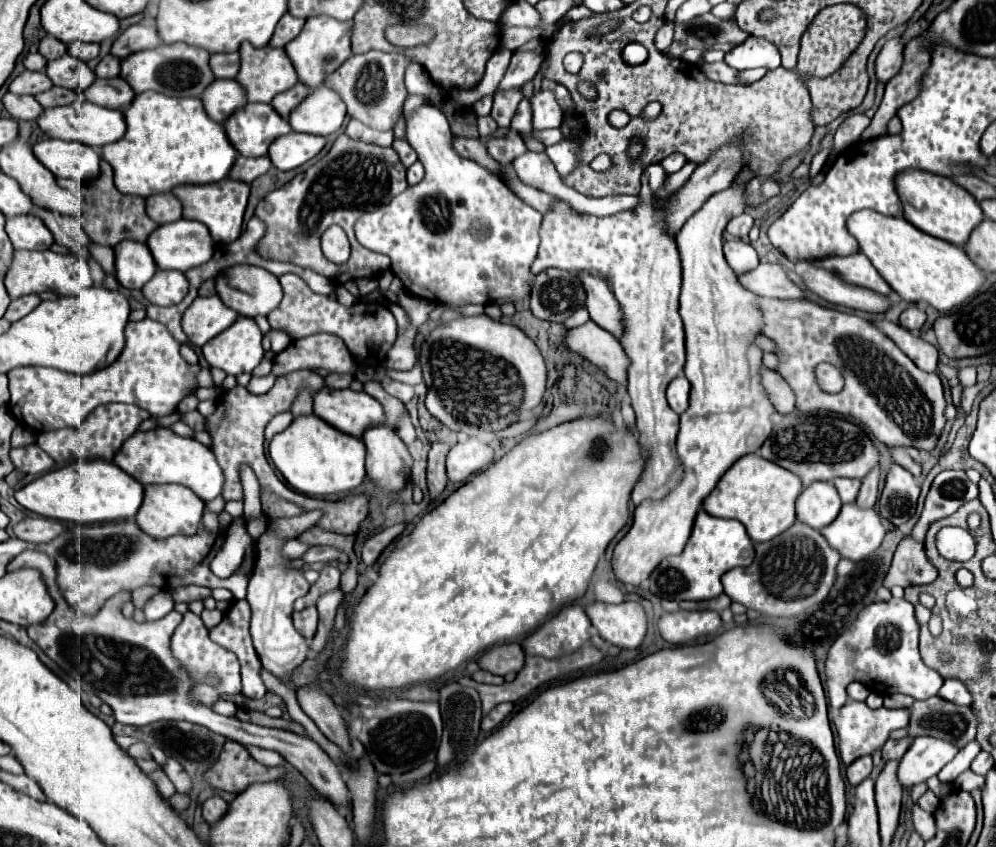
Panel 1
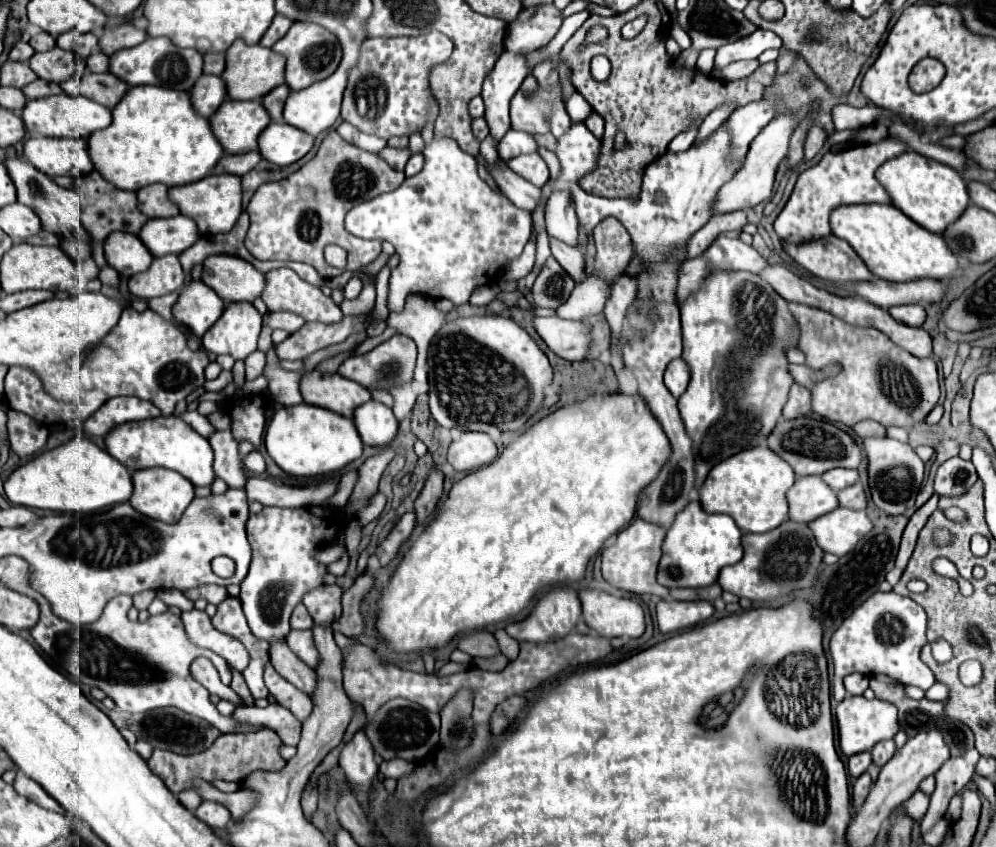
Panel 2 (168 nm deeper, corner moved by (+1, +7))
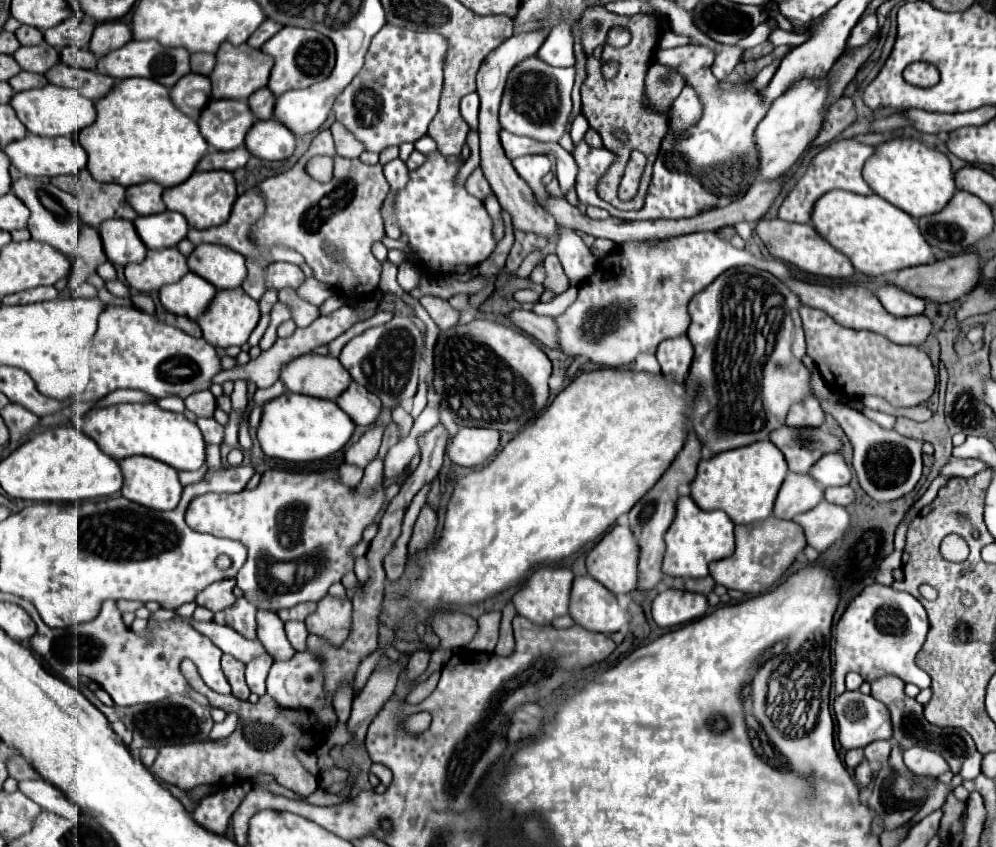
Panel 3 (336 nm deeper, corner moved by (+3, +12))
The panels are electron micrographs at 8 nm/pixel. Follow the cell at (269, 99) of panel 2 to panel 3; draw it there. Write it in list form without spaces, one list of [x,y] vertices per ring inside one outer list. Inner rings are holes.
[[[260,88],[258,92],[254,92],[248,98],[248,106],[252,108],[252,114],[256,116],[256,120],[268,120],[268,118],[272,118],[274,102],[276,102],[276,98],[274,98],[274,94],[268,88]]]

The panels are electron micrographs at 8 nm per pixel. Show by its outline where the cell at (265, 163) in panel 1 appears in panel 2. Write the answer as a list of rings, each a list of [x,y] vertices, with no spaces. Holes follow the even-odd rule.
[[[250,151],[250,153],[242,153],[242,155],[230,155],[226,153],[218,165],[212,169],[212,173],[232,173],[232,175],[246,175],[248,171],[252,171],[258,163],[260,163],[262,155],[258,151]]]

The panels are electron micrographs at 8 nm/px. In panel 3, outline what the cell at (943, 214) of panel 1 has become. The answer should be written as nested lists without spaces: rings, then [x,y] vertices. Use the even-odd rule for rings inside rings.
[[[890,138],[878,144],[876,152],[868,158],[868,164],[864,164],[864,180],[868,180],[874,194],[912,218],[940,212],[956,192],[950,160],[942,152],[924,146],[914,138]]]

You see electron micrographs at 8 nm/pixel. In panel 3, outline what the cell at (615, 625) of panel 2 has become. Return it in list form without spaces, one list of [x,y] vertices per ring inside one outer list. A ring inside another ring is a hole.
[[[576,576],[570,600],[572,620],[592,632],[612,634],[628,624],[628,612],[620,608],[616,596],[592,576]]]

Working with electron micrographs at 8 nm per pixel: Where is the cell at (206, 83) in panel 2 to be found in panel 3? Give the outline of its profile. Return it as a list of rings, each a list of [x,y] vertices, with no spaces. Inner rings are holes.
[[[190,72],[188,76],[182,76],[170,88],[170,92],[172,92],[172,104],[176,104],[176,108],[180,108],[180,112],[184,112],[186,116],[192,116],[196,120],[210,100],[212,84],[210,84],[208,76]]]

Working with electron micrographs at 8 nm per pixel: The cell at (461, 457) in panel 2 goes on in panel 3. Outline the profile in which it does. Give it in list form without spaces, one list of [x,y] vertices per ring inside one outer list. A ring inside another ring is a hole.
[[[462,428],[448,444],[448,456],[458,466],[480,466],[500,446],[500,432],[492,428]]]

